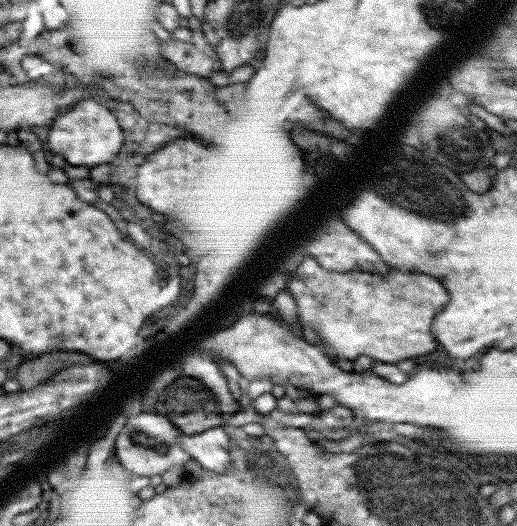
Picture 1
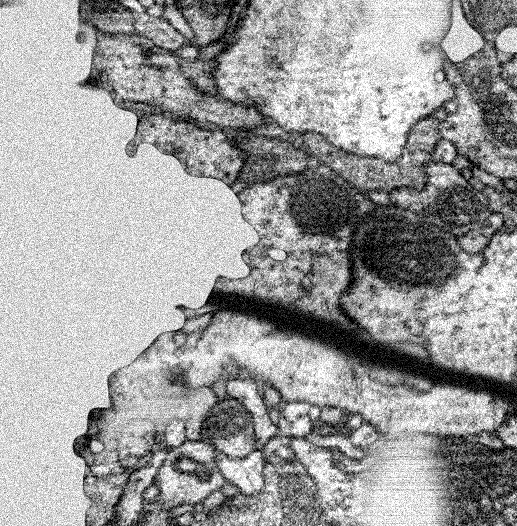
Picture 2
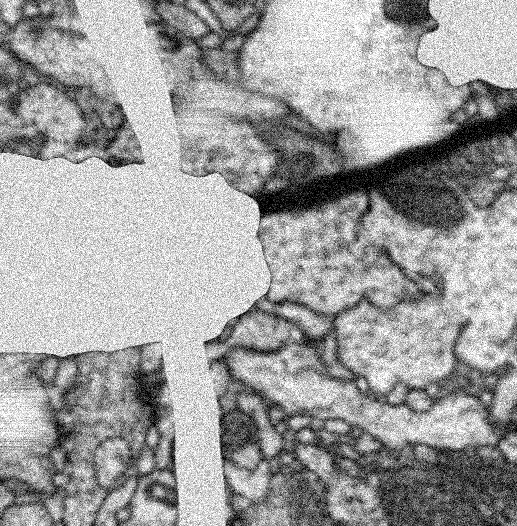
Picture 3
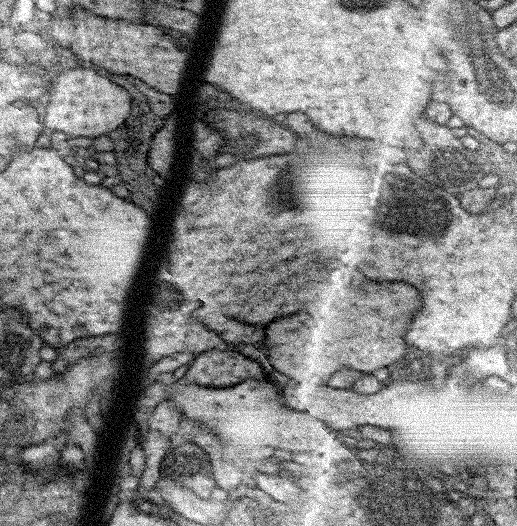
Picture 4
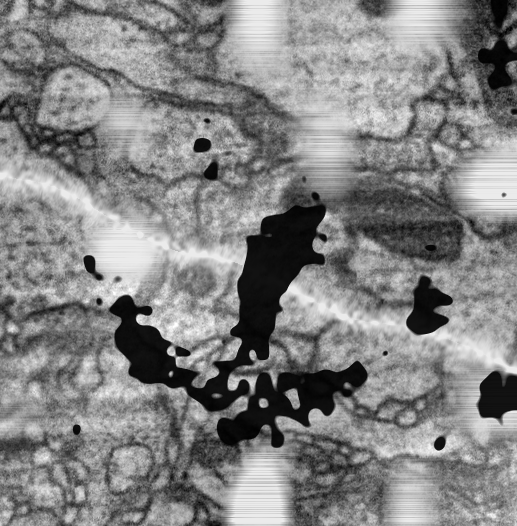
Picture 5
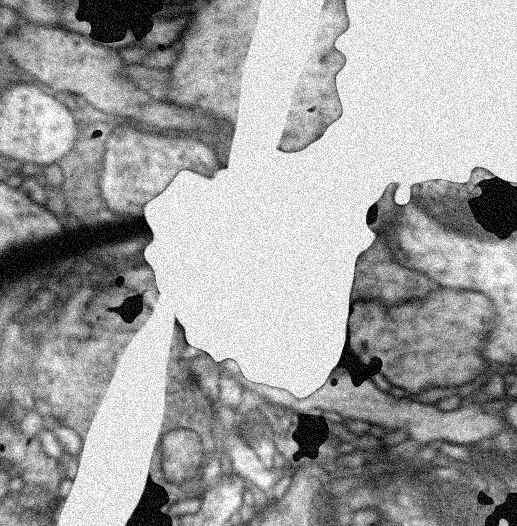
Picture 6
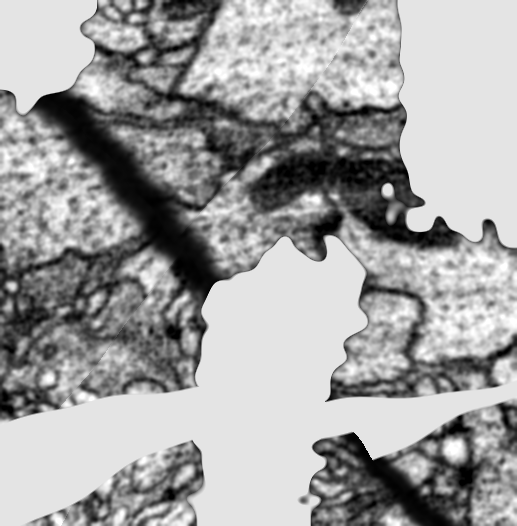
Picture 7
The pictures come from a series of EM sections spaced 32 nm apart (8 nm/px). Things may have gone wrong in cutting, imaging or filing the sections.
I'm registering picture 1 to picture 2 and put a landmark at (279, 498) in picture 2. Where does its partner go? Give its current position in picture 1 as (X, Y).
(247, 473)

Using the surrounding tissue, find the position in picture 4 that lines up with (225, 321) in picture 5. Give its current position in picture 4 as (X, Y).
(195, 335)

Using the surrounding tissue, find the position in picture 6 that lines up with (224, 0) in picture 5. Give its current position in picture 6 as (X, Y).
(183, 15)

